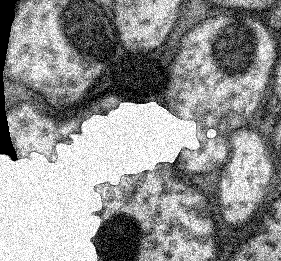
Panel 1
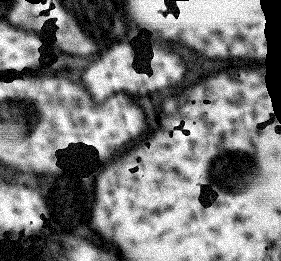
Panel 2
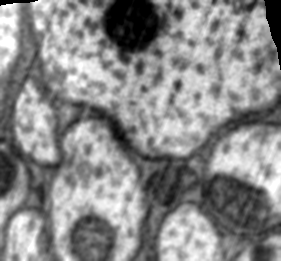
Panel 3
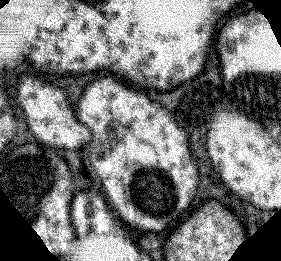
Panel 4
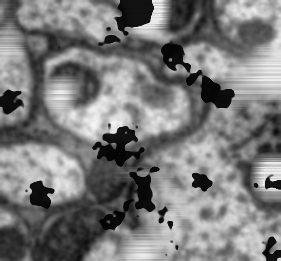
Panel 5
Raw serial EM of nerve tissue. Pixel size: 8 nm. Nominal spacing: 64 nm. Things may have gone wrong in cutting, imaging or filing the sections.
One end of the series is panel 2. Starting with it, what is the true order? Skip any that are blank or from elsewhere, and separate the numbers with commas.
2, 1, 4, 3, 5

